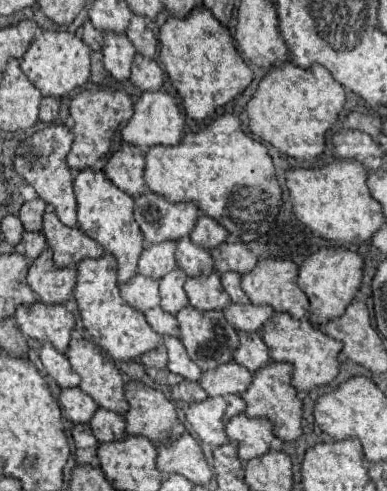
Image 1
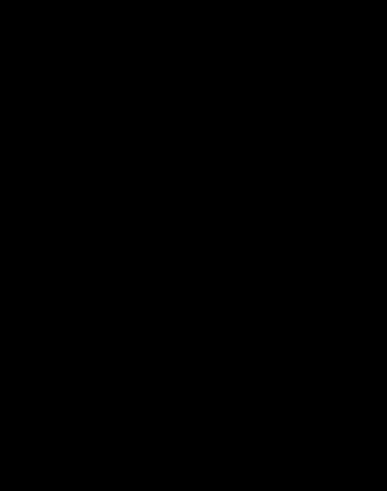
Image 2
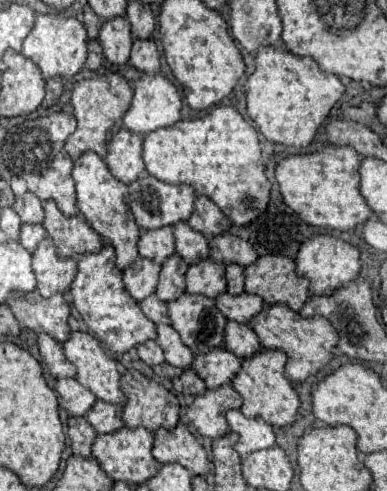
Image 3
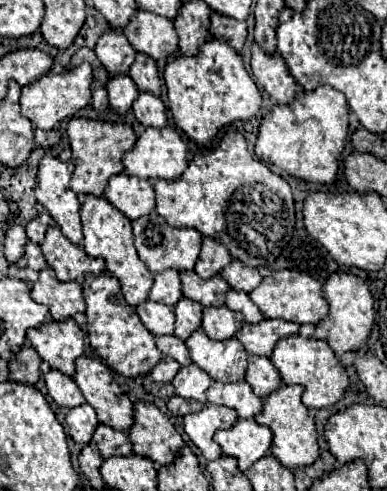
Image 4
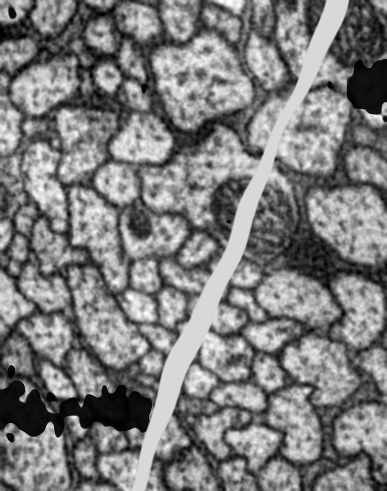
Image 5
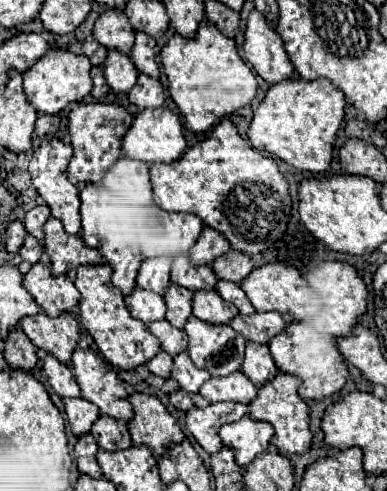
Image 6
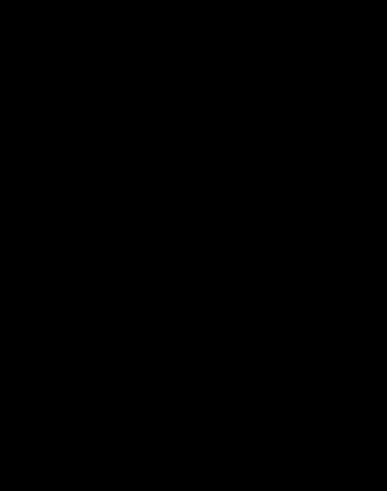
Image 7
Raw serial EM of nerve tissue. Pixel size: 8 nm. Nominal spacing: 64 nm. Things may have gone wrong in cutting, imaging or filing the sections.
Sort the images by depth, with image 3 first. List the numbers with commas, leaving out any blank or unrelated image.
3, 1, 6, 5, 4

